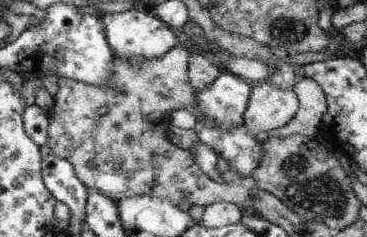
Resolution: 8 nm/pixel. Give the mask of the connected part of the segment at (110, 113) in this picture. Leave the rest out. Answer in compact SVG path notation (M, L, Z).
M180 38L178 44L167 49L164 56L159 56L152 60L138 60L138 62L136 62L136 60L118 60L118 58L113 57L112 66L114 72L112 72L112 76L106 80L106 84L102 84L102 86L90 86L90 84L68 80L67 78L57 78L58 90L52 97L52 106L48 111L46 111L48 115L46 145L54 156L67 160L71 164L76 178L80 180L88 191L99 192L115 202L118 202L119 199L124 197L142 195L166 199L173 205L177 205L180 200L187 200L190 206L197 204L198 206L203 207L208 206L213 202L228 202L237 207L244 206L244 210L246 210L248 214L255 214L254 210L252 210L252 207L250 206L249 192L244 183L236 182L218 184L217 182L214 182L214 180L210 180L208 176L200 170L200 167L197 166L196 162L194 162L194 158L192 158L192 154L190 154L189 151L178 148L178 146L172 144L168 139L167 134L169 127L171 126L169 121L170 112L178 109L194 108L194 96L196 96L196 92L194 92L194 89L190 86L186 74L186 62L188 62L189 51L190 50L184 40Z

